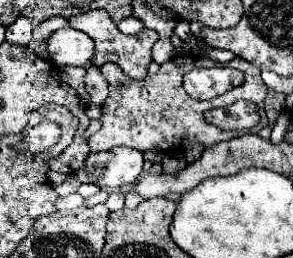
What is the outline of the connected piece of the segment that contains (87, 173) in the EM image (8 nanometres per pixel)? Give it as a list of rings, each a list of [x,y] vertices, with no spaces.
[[[121,146],[105,152],[91,152],[77,172],[77,178],[101,188],[121,188],[133,184],[141,170],[143,154],[133,148]]]

